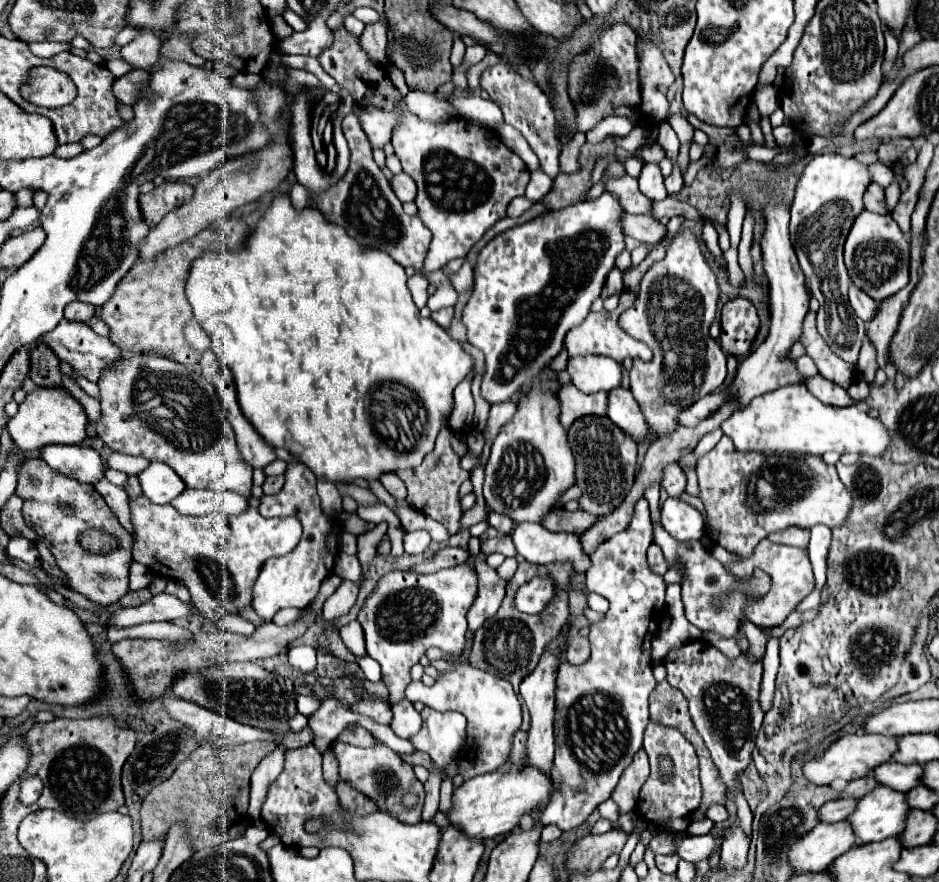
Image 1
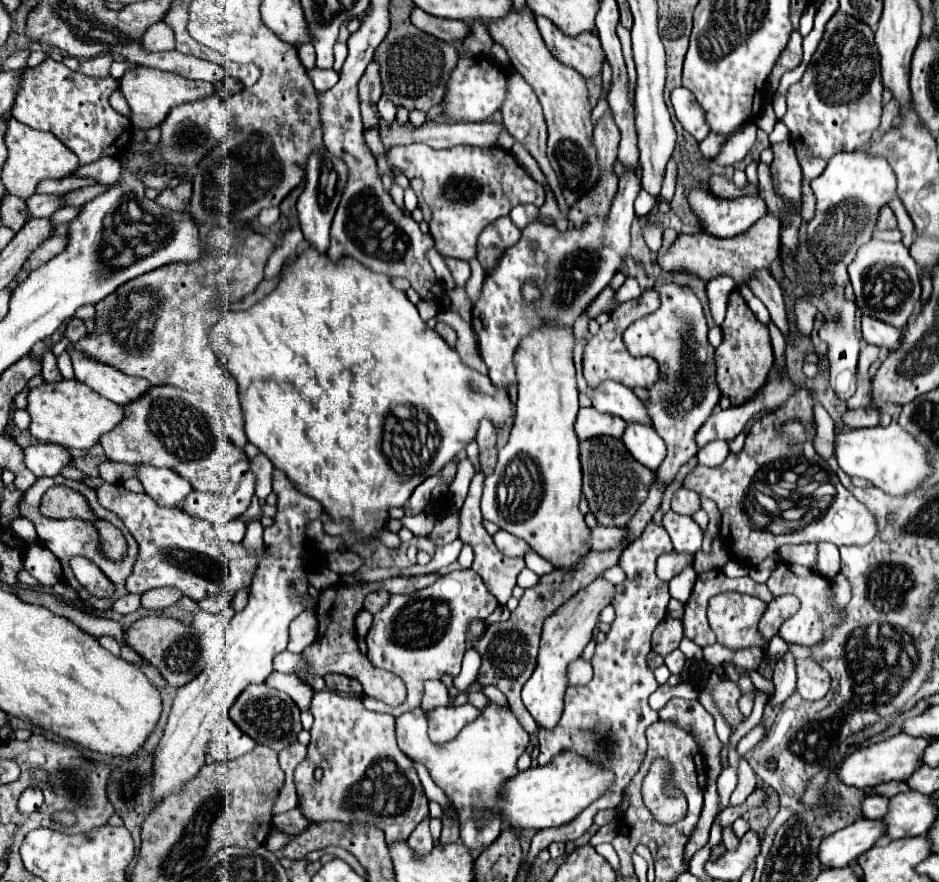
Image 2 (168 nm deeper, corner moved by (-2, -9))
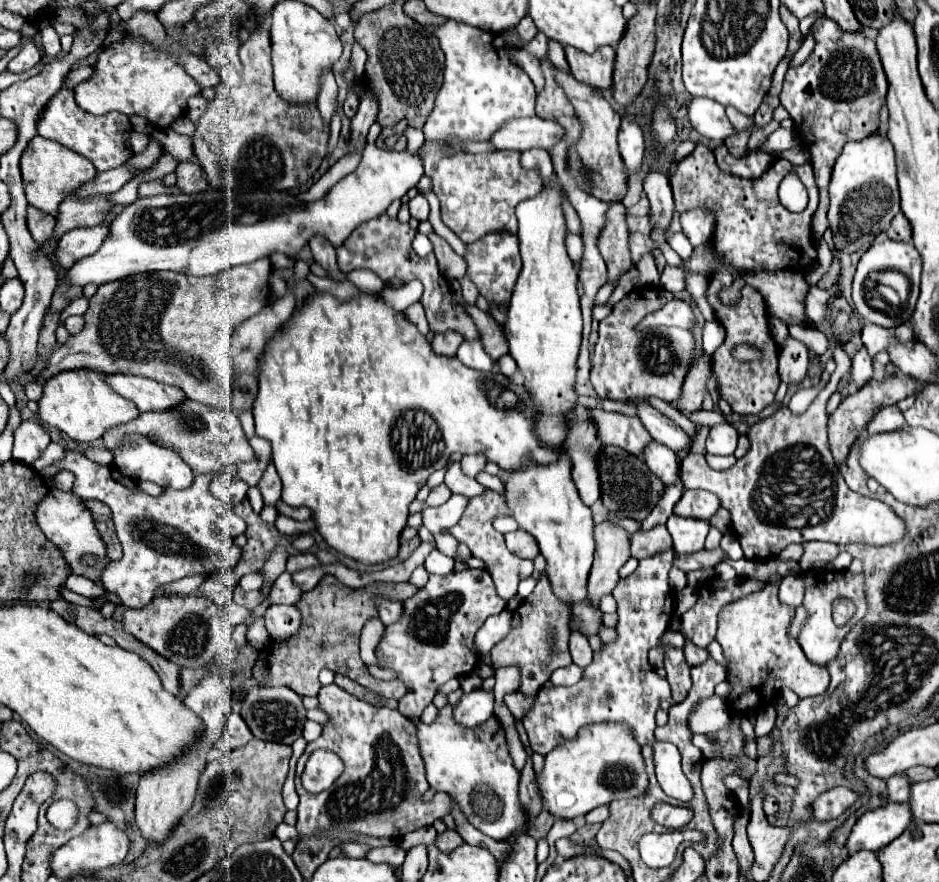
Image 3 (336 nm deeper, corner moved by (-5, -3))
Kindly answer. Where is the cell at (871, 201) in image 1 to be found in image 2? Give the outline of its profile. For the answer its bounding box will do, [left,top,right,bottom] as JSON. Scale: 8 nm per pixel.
[878,206,896,230]

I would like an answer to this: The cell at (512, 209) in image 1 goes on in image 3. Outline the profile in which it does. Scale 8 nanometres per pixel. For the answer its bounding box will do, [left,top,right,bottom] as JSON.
[467,232,521,304]

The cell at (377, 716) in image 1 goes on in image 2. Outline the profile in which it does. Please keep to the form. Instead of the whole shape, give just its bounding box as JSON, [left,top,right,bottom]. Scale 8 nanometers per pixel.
[294,690,428,844]

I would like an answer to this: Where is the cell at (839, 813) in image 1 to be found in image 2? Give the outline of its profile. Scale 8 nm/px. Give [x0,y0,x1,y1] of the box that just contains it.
[862,794,888,818]

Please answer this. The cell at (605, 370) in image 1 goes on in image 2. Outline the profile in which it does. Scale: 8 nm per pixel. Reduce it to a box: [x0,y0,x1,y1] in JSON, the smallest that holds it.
[592,382,652,426]

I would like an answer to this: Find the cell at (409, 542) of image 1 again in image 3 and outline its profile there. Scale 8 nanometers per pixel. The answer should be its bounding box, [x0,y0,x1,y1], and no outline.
[425,550,455,574]

